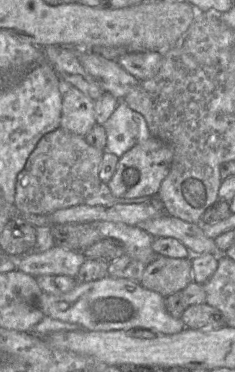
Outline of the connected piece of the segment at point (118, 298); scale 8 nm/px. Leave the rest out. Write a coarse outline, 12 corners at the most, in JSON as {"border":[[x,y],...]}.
{"border":[[105,275],[42,292],[45,316],[89,331],[185,329],[164,297]]}

